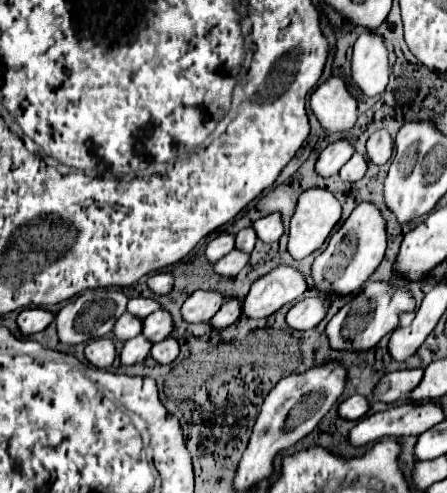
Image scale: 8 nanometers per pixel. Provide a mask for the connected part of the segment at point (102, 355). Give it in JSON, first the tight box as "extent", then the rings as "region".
{"extent":[84,338,116,368],"region":[[[100,338],[100,340],[94,340],[86,346],[84,350],[86,354],[86,360],[94,366],[94,368],[108,368],[112,362],[114,362],[114,356],[116,356],[116,348],[114,348],[114,342],[110,338]]]}

